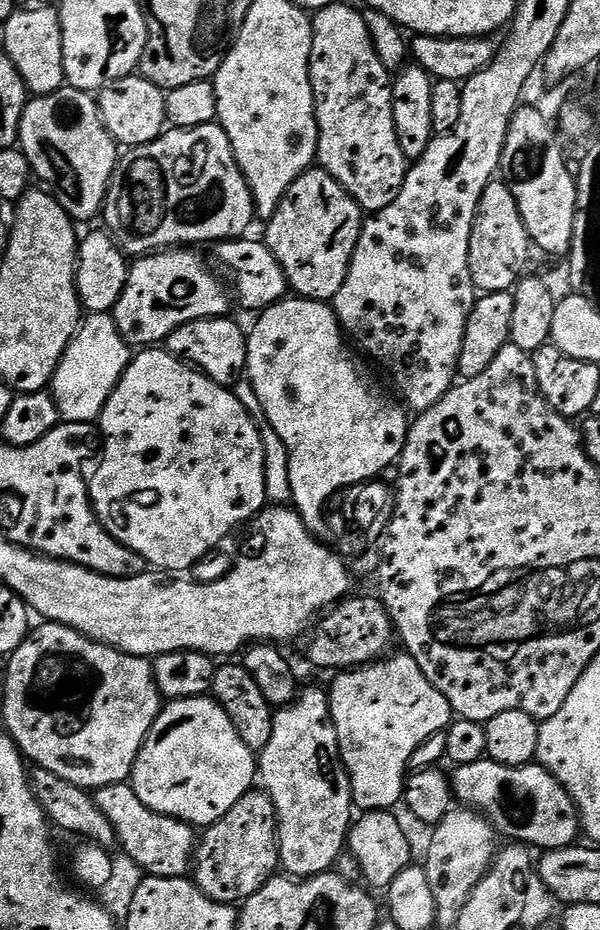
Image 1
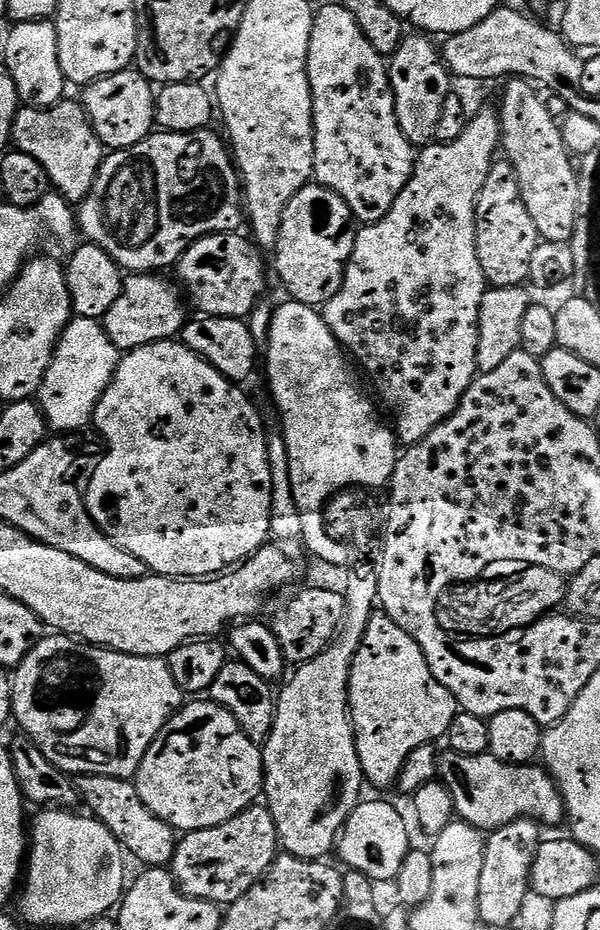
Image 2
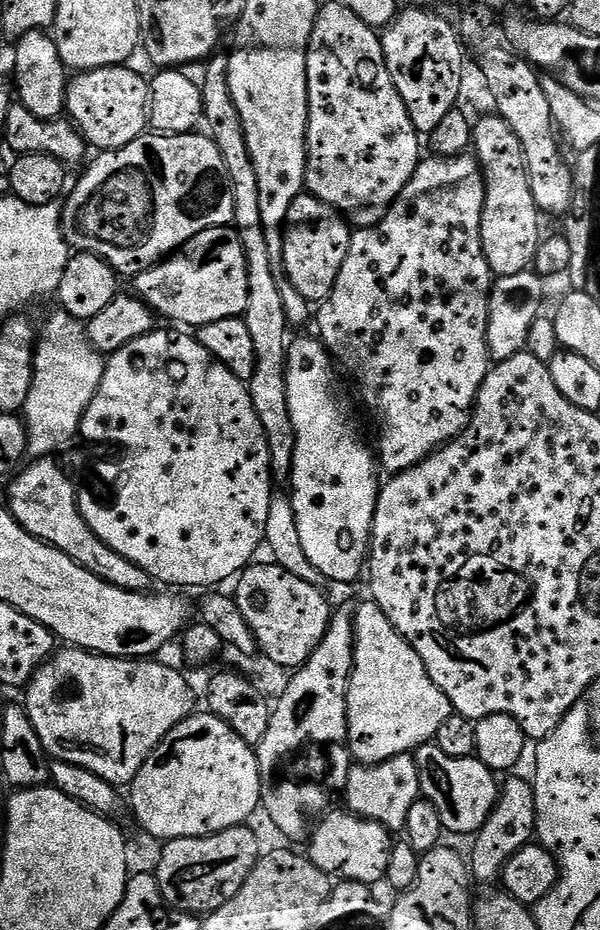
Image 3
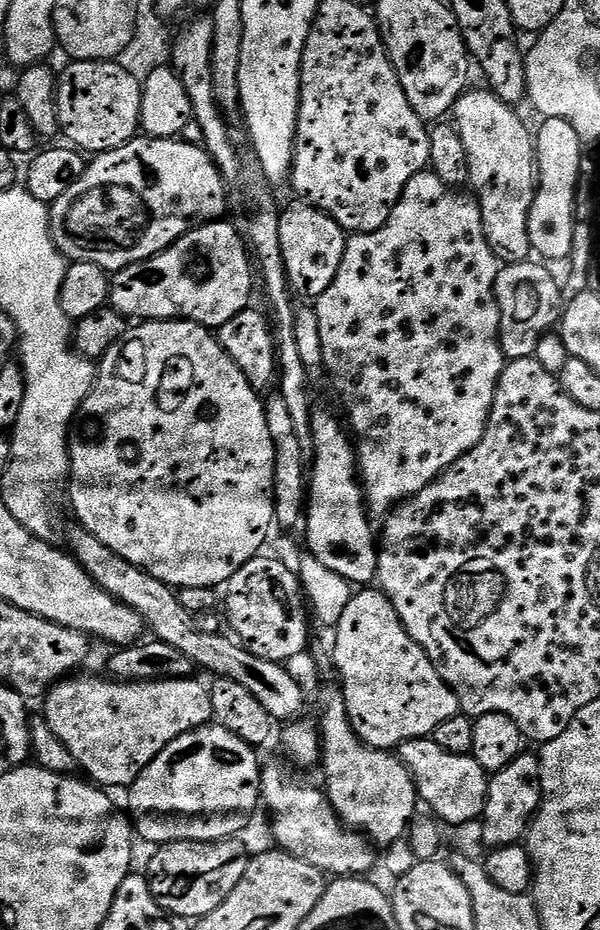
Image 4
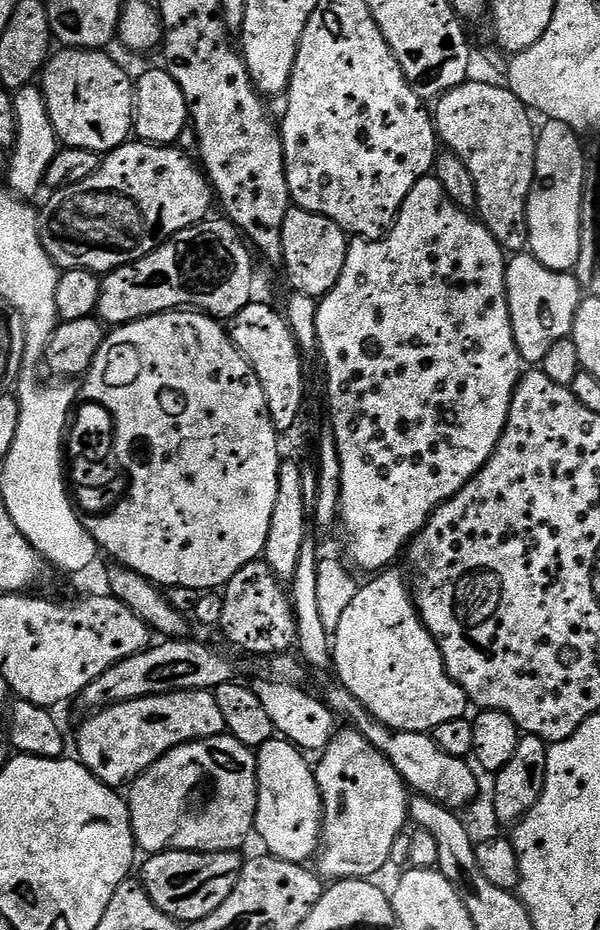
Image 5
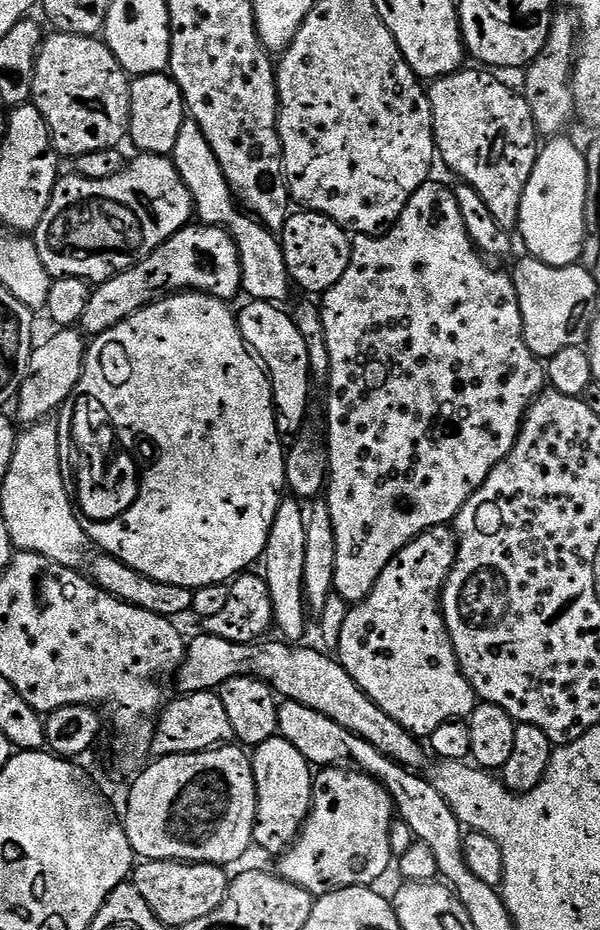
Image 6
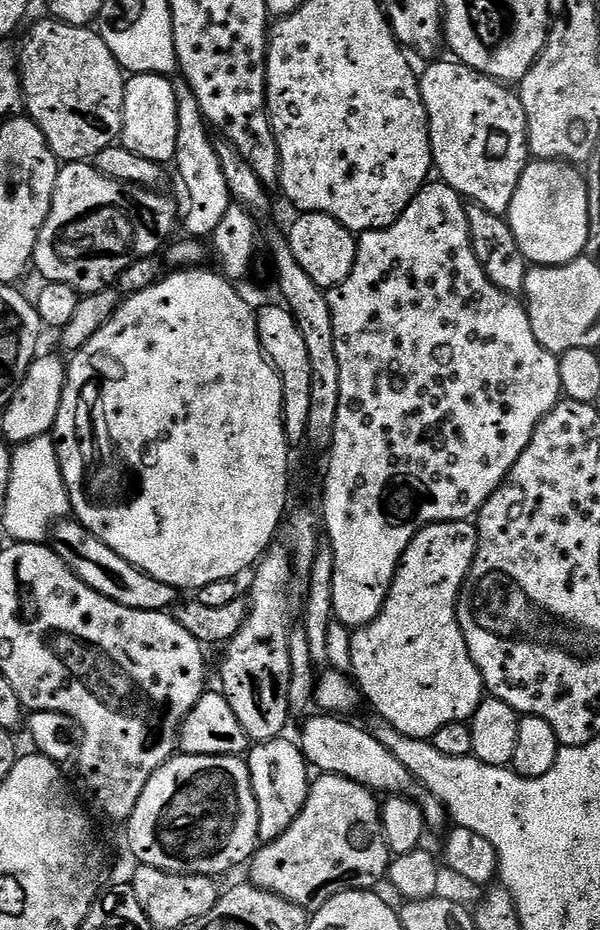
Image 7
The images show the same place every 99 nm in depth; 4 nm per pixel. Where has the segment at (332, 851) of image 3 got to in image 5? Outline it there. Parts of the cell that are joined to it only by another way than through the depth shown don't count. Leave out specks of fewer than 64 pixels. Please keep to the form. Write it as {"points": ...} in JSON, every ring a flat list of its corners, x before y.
{"points":[[283,738,266,741,256,757,256,822,255,835,264,843,263,851,282,862,307,865,320,846,320,826,324,803,318,790,309,757,295,744]]}

